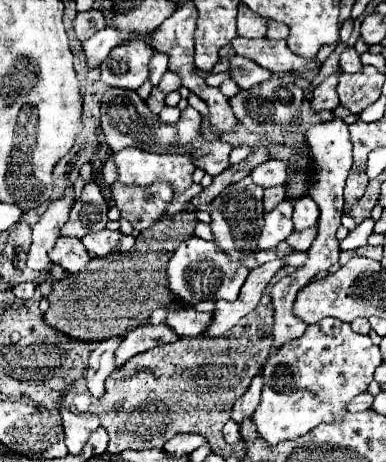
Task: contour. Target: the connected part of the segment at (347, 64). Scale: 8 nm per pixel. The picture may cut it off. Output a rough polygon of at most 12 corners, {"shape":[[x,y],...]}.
{"shape":[[346,47],[340,55],[344,73],[358,73],[362,69],[360,55],[354,47]]}

